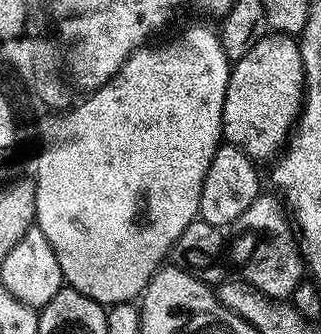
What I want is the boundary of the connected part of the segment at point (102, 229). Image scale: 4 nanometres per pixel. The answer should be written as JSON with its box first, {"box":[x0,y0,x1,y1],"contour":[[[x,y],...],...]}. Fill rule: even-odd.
{"box":[35,26,230,304],"contour":[[[192,26],[161,46],[152,45],[143,44],[137,47],[122,64],[119,72],[105,86],[98,86],[91,100],[87,100],[87,105],[76,112],[71,121],[65,122],[56,141],[50,144],[50,149],[41,159],[40,177],[36,181],[35,225],[40,227],[46,240],[50,240],[64,273],[65,283],[71,289],[82,292],[101,304],[132,302],[143,295],[148,281],[171,255],[174,240],[182,236],[186,224],[197,221],[202,200],[202,184],[206,180],[207,170],[210,169],[210,160],[214,160],[214,152],[222,145],[222,104],[226,100],[230,63],[220,43],[219,33],[213,27],[211,30],[208,26]]]}

